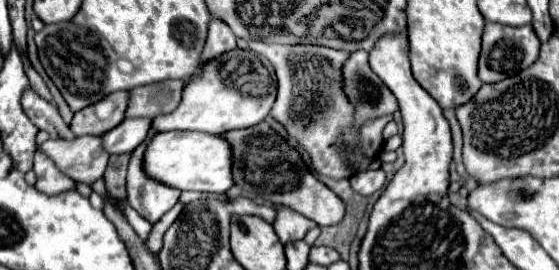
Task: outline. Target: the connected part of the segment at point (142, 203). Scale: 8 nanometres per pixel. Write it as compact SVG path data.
M150 131L146 141L142 145L138 145L130 157L130 165L128 165L128 203L150 223L154 225L166 211L170 211L178 199L180 199L180 191L174 187L166 187L150 177L146 177L146 173L142 171L142 155L144 155L144 147L148 143L148 139L156 135L156 131Z

